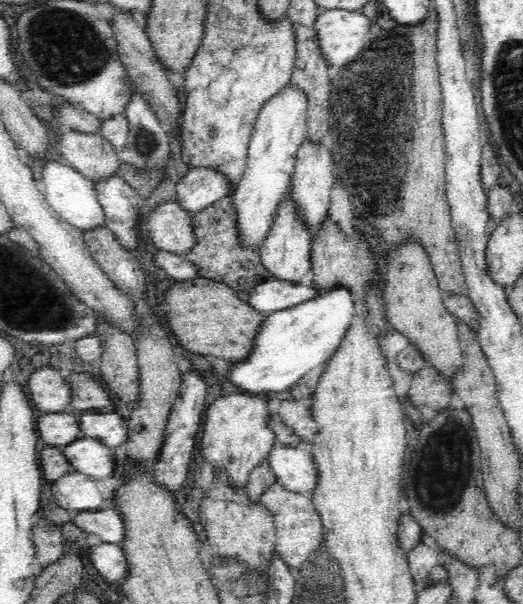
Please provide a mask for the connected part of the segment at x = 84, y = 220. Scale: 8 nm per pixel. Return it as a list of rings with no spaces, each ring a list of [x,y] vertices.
[[[48,160],[42,166],[41,178],[45,185],[46,203],[58,214],[58,217],[71,224],[82,234],[88,230],[104,228],[106,216],[97,198],[96,185],[85,176],[78,174],[73,168],[61,162]]]

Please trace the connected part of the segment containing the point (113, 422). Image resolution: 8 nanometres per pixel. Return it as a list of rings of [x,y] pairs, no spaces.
[[[109,409],[105,412],[85,411],[80,414],[80,437],[92,437],[115,450],[126,444],[128,426],[124,417]]]

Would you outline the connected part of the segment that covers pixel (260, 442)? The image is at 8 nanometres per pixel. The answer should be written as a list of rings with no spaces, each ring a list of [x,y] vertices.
[[[238,389],[232,394],[217,396],[207,408],[200,456],[212,465],[213,471],[224,467],[236,487],[246,485],[250,471],[268,456],[277,442],[276,431],[270,425],[276,418],[280,419],[280,413],[267,393]]]

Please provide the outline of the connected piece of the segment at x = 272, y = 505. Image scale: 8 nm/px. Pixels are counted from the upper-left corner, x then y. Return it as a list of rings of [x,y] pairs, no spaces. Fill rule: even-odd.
[[[278,481],[270,484],[258,501],[268,506],[274,517],[276,528],[275,551],[281,555],[283,561],[291,567],[291,570],[296,572],[323,542],[325,529],[314,501],[312,501],[311,496],[301,495],[286,489]]]

